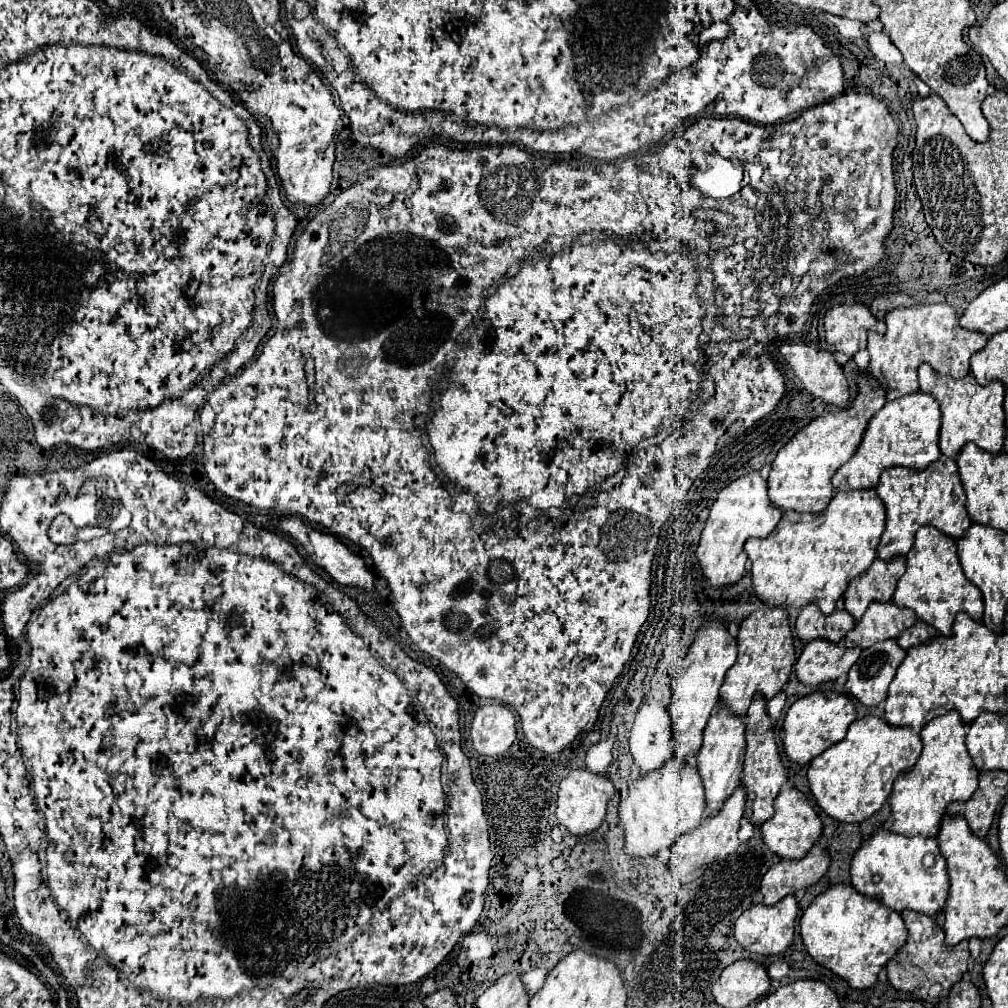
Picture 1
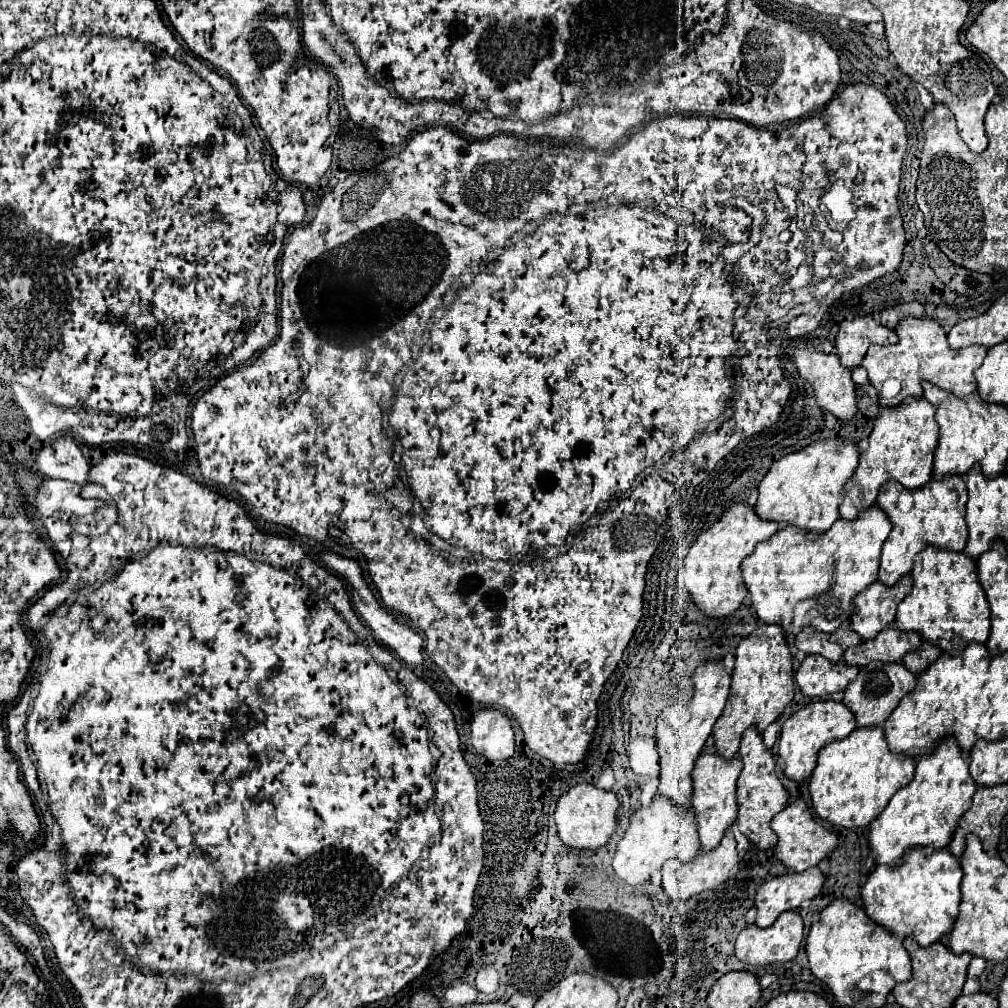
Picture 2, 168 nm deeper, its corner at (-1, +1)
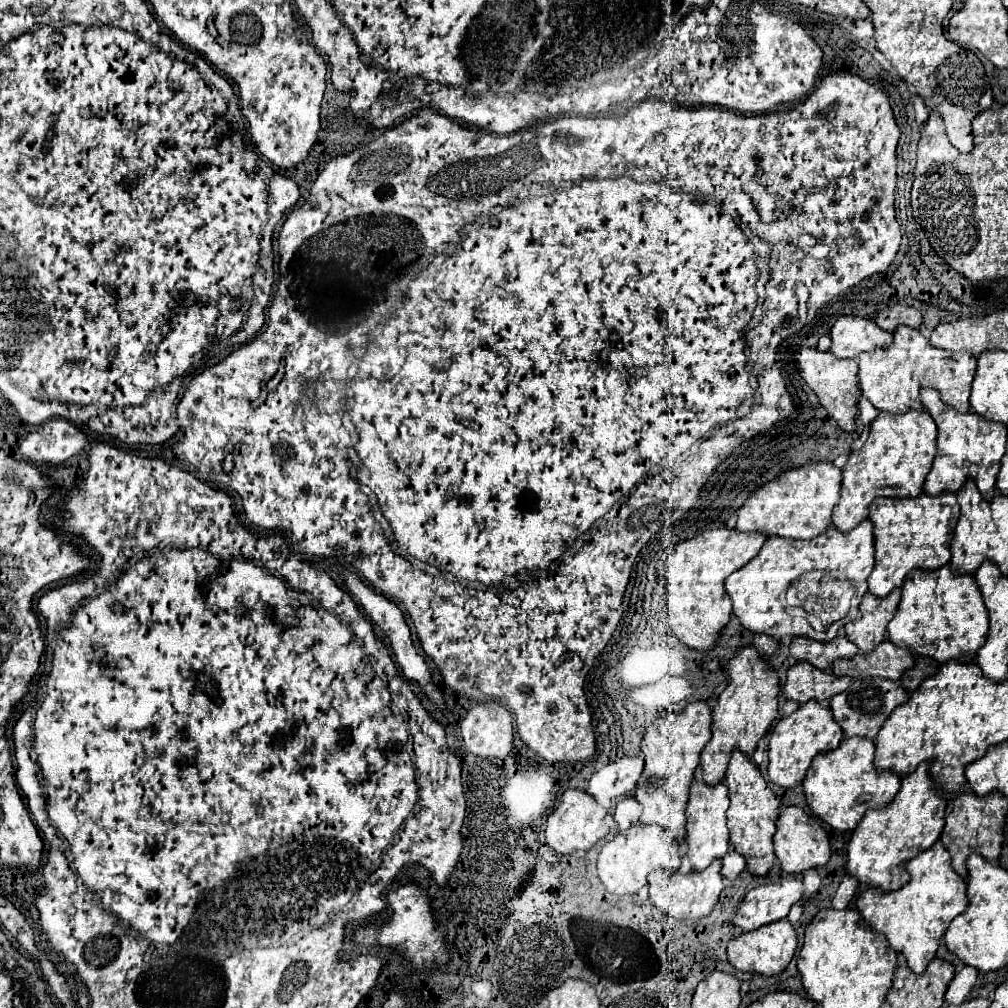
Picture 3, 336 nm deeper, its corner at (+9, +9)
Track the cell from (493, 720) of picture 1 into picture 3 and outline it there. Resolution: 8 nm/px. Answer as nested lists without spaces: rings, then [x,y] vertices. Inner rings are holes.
[[[497,702],[473,706],[461,720],[463,742],[469,752],[485,758],[505,758],[513,748],[511,714]]]

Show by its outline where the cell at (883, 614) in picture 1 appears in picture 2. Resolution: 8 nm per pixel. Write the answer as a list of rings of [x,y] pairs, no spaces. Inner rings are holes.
[[[893,624],[885,628],[877,640],[865,640],[857,648],[845,652],[845,664],[849,666],[867,666],[873,660],[881,662],[901,662],[907,652],[913,652],[921,646],[921,636],[915,632],[901,632]]]

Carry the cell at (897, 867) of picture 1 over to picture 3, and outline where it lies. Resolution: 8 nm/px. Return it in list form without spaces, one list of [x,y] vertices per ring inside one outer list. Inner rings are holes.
[[[941,842],[919,852],[915,858],[905,862],[905,872],[909,872],[909,882],[897,890],[865,888],[857,898],[857,910],[867,920],[871,928],[881,932],[895,952],[903,952],[909,968],[915,974],[925,972],[929,960],[935,956],[937,946],[955,916],[967,908],[967,884],[951,868],[949,852]]]

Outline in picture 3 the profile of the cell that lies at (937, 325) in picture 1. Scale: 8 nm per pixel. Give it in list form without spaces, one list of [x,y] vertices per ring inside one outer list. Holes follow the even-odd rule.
[[[899,326],[899,330],[895,330],[895,340],[889,348],[885,348],[885,350],[879,348],[875,352],[861,352],[857,356],[857,364],[859,364],[861,392],[871,400],[871,404],[877,410],[885,410],[885,412],[893,412],[893,414],[903,414],[911,408],[915,410],[917,408],[917,392],[923,386],[937,388],[941,392],[943,402],[953,406],[955,410],[959,410],[959,412],[969,410],[969,392],[971,392],[971,382],[973,382],[973,376],[977,370],[977,358],[971,352],[947,352],[947,350],[939,350],[939,348],[931,346],[919,328]]]

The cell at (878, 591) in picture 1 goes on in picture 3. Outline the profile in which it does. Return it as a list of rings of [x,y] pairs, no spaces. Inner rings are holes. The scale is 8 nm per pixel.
[[[895,588],[895,592],[891,592],[891,596],[885,596],[883,600],[879,600],[879,596],[871,596],[869,592],[863,596],[859,604],[861,618],[845,624],[845,634],[859,646],[859,652],[869,652],[885,640],[887,624],[897,610],[899,598],[901,588]]]

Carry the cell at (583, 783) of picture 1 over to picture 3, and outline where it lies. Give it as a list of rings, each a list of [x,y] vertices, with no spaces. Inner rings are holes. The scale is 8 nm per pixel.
[[[577,788],[565,790],[559,804],[553,808],[553,812],[547,818],[547,830],[545,830],[547,844],[561,854],[571,854],[575,850],[587,852],[609,834],[611,824],[607,818],[609,818],[607,808],[603,808],[589,792]]]

